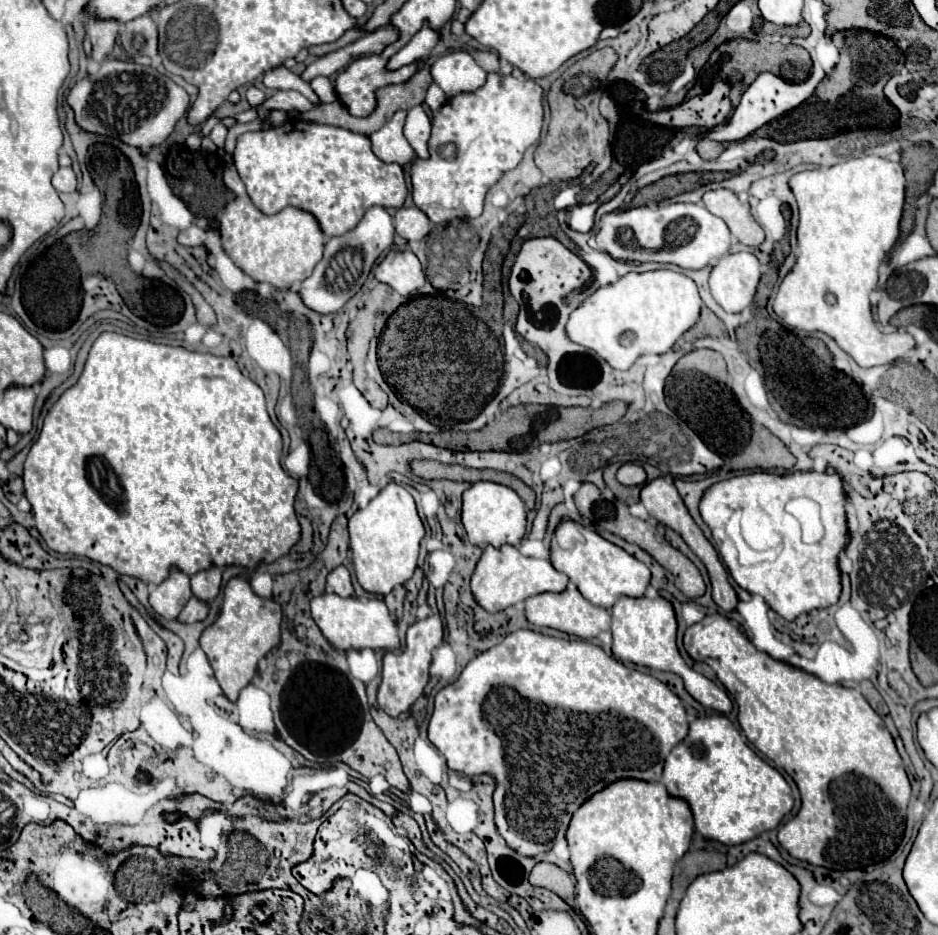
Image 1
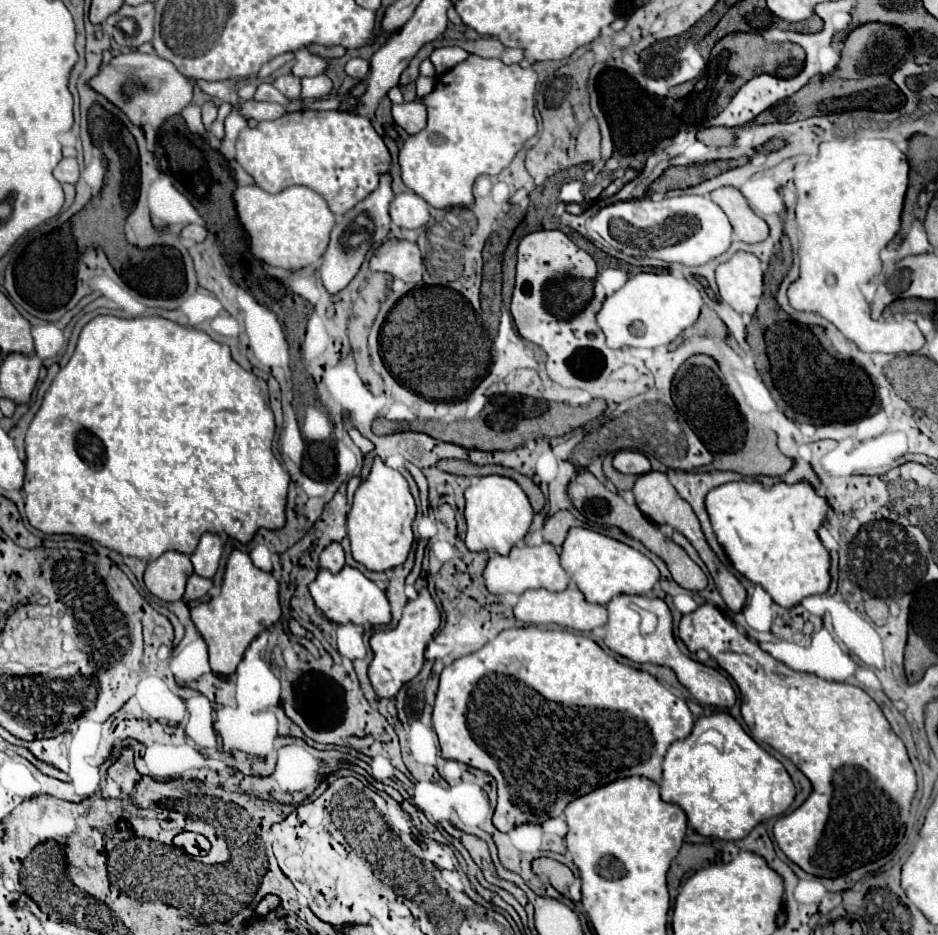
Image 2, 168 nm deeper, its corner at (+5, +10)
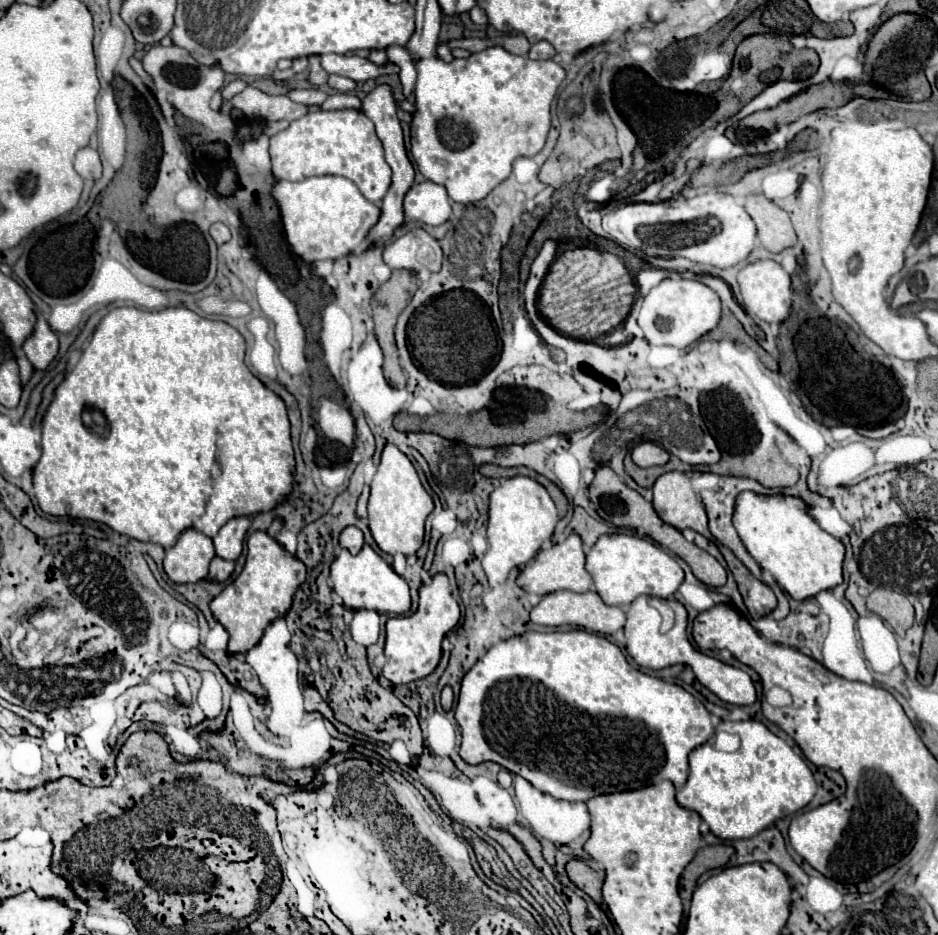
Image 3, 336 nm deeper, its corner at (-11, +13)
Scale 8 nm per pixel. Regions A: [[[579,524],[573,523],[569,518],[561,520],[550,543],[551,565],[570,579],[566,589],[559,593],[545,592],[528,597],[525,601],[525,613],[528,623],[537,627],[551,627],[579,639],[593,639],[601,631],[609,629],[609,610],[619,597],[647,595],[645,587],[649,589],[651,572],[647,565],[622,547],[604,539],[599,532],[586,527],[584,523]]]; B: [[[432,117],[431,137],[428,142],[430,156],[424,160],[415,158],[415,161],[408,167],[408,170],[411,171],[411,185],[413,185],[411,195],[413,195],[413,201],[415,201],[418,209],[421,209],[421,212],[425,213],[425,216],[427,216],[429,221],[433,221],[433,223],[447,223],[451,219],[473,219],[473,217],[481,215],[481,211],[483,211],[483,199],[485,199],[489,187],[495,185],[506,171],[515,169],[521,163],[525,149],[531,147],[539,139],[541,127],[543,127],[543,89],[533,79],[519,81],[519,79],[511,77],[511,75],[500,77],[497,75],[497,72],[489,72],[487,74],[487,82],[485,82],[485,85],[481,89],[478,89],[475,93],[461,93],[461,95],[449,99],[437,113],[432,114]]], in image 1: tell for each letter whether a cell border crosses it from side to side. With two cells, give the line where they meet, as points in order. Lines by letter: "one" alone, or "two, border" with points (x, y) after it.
A: two, border (570, 582), (588, 600), (608, 610)
B: one

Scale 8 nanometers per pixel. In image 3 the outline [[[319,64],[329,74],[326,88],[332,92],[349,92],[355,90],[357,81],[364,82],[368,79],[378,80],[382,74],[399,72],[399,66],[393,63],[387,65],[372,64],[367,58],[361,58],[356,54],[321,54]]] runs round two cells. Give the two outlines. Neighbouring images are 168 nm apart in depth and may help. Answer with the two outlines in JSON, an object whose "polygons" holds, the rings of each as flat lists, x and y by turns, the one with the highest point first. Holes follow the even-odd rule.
{"polygons":[[[321,54,319,55,319,64,322,65,327,74,336,74,351,78,353,81,362,81,368,79,378,80,382,74,393,74,399,72,399,66,393,63,387,65,372,64,367,58,361,58,356,54]],[[331,74,328,77,326,88,334,88,330,89,332,92,349,92,355,90,355,87,357,85,357,81,353,81,351,78,346,78,344,76,338,76,336,74]]]}

